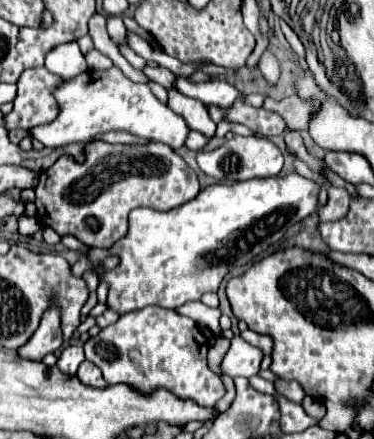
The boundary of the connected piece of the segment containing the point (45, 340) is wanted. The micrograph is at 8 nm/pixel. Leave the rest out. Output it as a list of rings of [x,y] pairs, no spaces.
[[[51,307],[43,319],[37,331],[31,335],[31,339],[17,349],[17,355],[31,361],[41,361],[47,353],[55,353],[63,345],[61,329],[59,329],[59,311]]]

